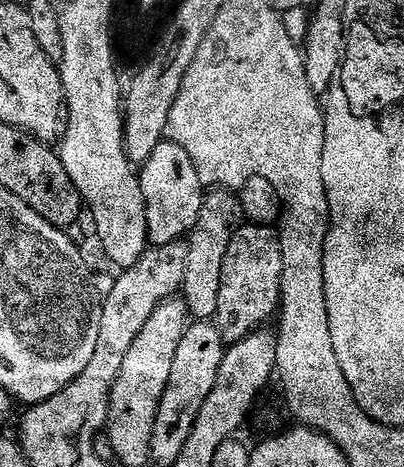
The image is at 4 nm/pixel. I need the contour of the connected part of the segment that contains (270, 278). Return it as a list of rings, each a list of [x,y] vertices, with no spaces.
[[[243,223],[232,234],[232,242],[228,242],[228,250],[224,254],[224,270],[220,270],[220,306],[213,323],[218,326],[223,344],[229,346],[248,338],[263,326],[275,319],[282,302],[282,257],[283,239],[273,227],[264,224]]]

